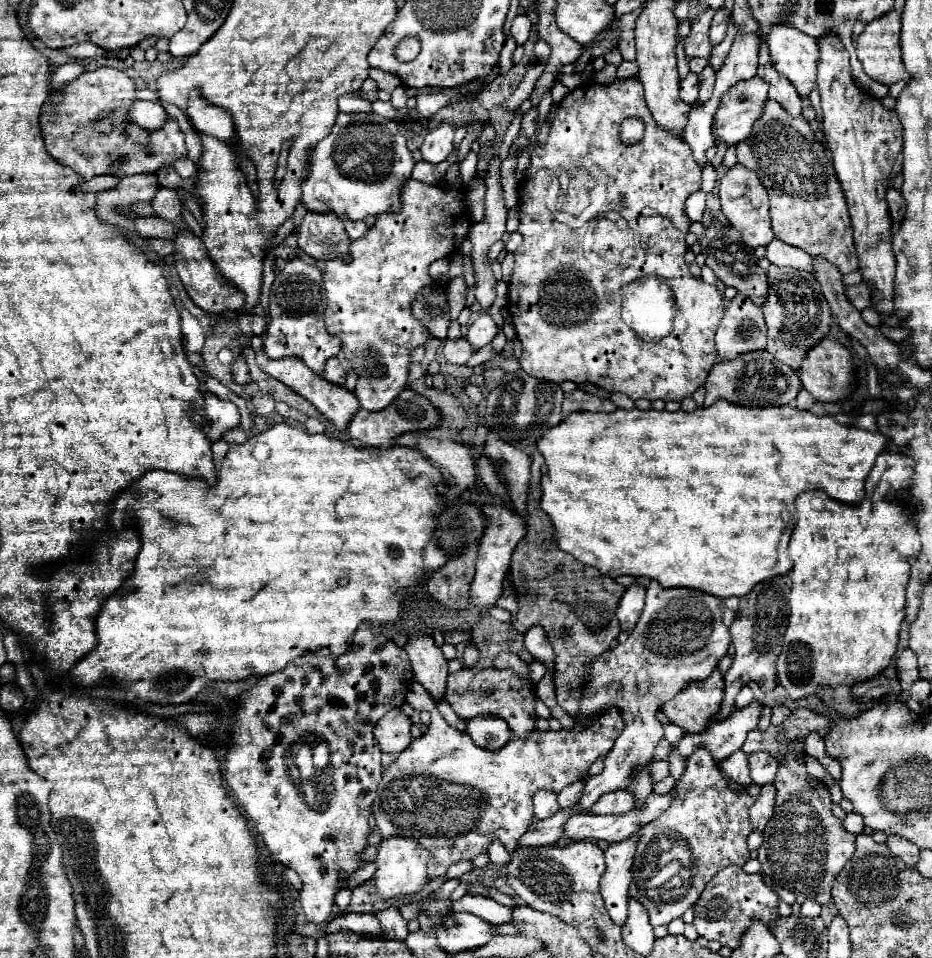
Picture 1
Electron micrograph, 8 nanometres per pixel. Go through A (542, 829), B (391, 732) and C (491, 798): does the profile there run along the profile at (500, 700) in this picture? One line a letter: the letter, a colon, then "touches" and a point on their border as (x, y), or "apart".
A: apart
B: apart
C: touches (525, 736)

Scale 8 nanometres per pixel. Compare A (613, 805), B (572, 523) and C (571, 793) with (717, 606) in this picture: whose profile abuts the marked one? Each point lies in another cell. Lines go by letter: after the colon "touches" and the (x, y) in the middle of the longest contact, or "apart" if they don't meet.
A: touches (605, 793)
B: touches (687, 587)
C: touches (579, 796)

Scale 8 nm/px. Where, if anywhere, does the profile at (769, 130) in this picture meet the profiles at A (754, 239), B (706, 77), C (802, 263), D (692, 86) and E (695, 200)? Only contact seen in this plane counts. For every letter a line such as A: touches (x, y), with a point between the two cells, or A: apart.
A: touches (765, 189)
B: apart
C: touches (794, 245)
D: apart
E: apart

